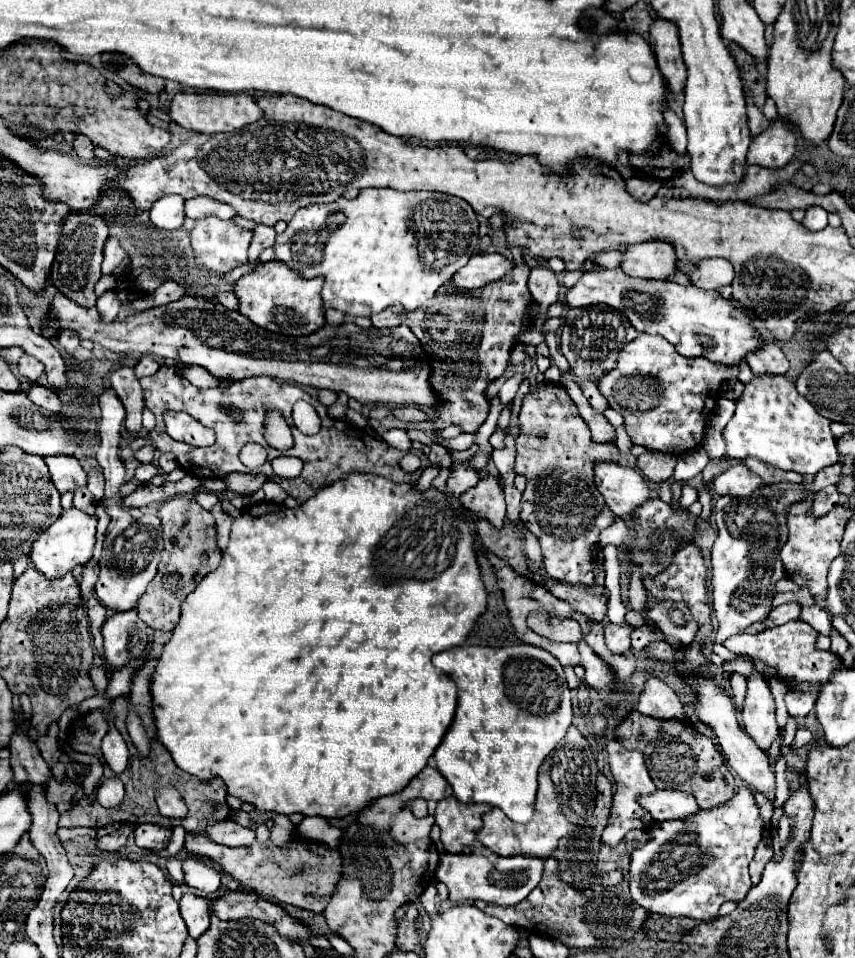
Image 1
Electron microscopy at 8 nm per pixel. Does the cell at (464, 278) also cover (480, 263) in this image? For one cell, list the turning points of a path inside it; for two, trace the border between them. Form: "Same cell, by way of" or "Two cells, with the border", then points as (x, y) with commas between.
Same cell, by way of (472, 269)

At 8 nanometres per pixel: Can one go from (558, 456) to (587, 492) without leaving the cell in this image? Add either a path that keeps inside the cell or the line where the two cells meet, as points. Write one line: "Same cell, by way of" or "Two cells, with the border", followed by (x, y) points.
Same cell, by way of (570, 464), (590, 486)

